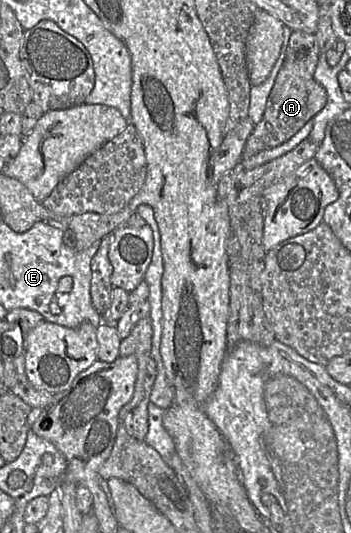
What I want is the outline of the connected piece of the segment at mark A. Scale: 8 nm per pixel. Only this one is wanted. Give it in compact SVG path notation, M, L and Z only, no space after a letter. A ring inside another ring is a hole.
M293 31L273 88L268 96L263 119L254 127L249 136L243 158L271 149L289 141L300 129L313 119L326 105L325 90L313 79L319 58L319 45L314 34Z

